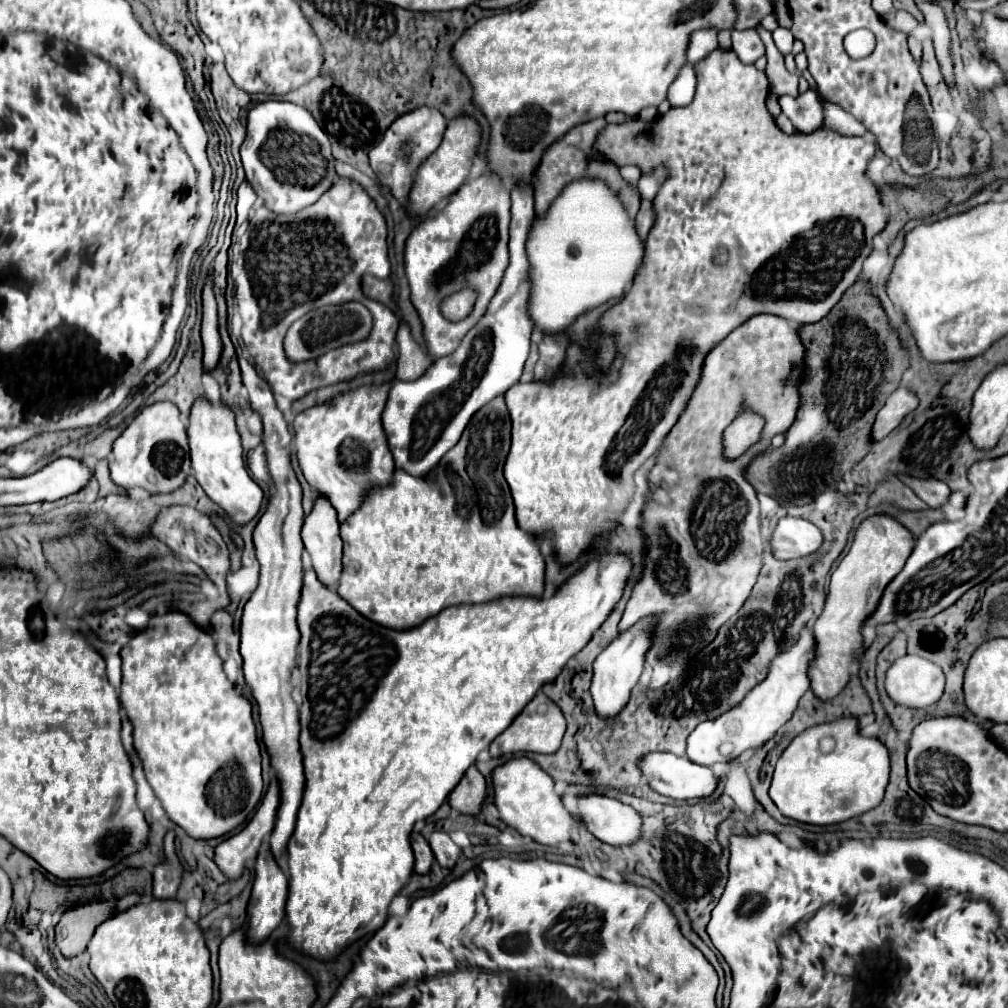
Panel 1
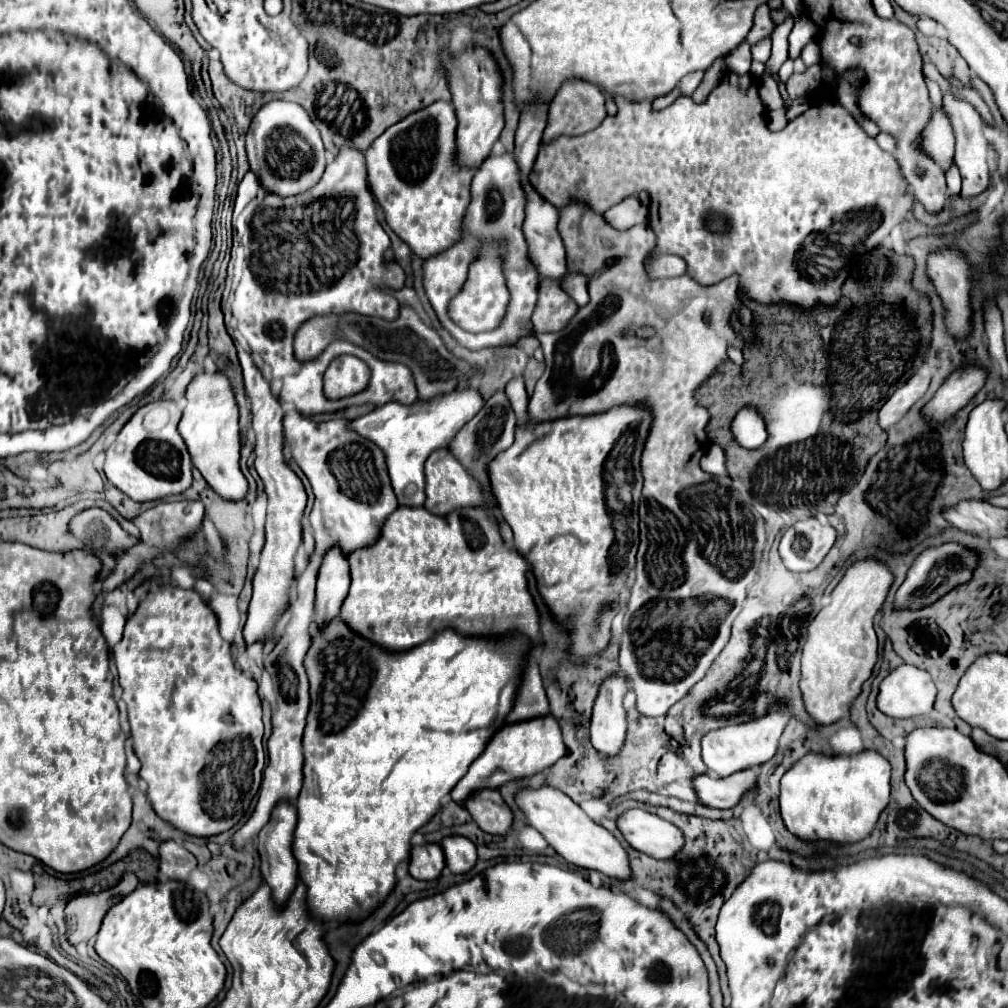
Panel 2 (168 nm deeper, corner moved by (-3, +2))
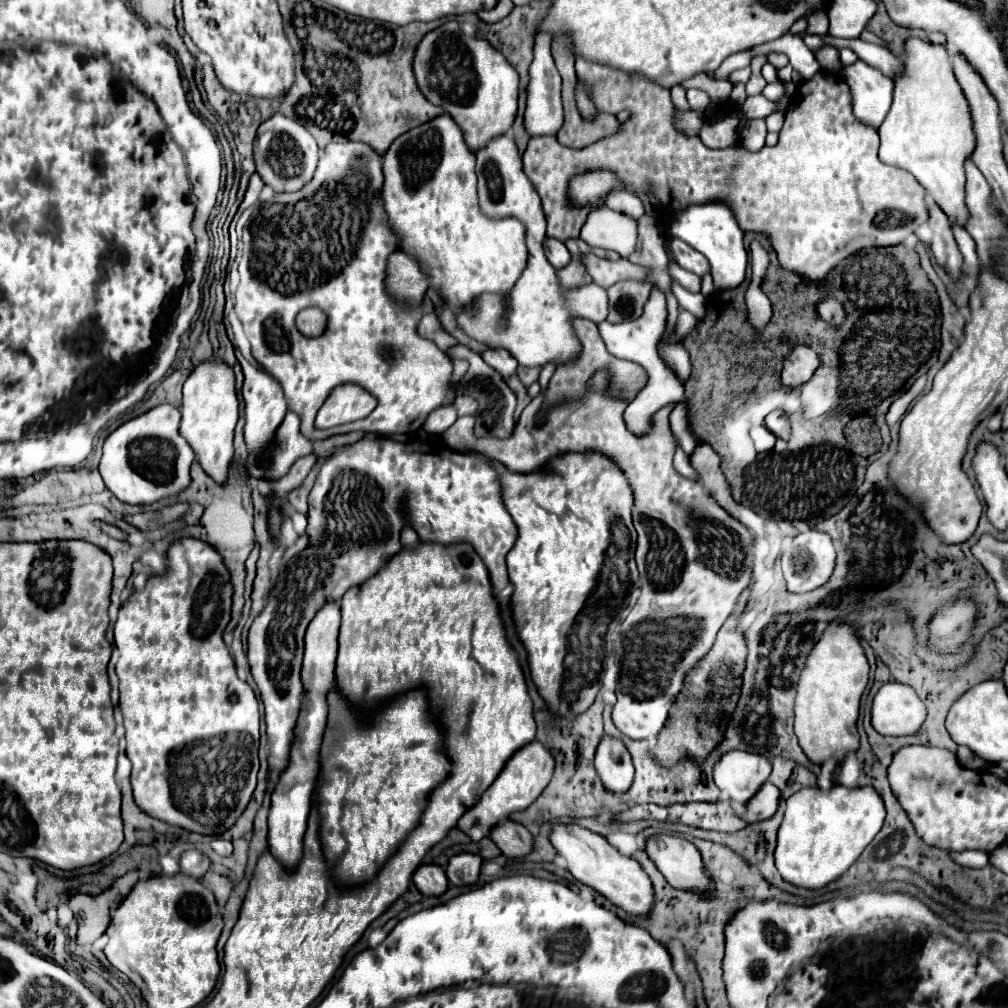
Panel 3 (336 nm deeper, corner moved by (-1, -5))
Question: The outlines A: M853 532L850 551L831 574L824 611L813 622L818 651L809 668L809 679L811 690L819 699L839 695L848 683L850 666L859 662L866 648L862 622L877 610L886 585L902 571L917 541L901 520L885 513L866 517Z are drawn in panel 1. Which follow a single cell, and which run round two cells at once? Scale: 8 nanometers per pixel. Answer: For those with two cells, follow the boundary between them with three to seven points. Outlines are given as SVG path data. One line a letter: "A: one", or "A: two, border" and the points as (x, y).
A: one

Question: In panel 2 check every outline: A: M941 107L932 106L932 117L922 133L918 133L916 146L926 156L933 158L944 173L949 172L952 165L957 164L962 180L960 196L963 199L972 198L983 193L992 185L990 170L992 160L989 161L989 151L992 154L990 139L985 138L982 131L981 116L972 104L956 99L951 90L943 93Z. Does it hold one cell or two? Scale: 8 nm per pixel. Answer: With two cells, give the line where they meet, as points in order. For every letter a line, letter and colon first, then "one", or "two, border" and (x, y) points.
A: two, border (944, 105), (955, 137), (954, 163)

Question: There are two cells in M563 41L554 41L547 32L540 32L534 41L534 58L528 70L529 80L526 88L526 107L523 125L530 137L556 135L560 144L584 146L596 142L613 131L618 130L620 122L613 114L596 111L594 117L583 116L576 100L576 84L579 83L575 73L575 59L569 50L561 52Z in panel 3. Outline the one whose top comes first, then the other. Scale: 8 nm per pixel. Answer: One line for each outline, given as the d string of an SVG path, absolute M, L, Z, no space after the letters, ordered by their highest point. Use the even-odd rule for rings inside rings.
M540 32L534 41L534 58L528 70L529 80L526 88L526 107L523 114L523 125L530 137L557 135L564 121L562 106L562 79L556 68L551 53L551 43L554 40L547 32Z
M553 41L551 43L551 53L555 60L556 68L561 75L562 79L562 106L564 108L564 121L563 126L557 132L557 140L560 144L570 146L584 146L596 142L608 134L612 134L613 131L618 130L620 122L613 114L608 114L605 111L596 111L594 117L583 116L582 111L579 111L578 100L576 100L576 84L579 83L577 75L575 73L575 59L572 59L572 55L569 54L569 50L565 49L565 52L561 52L563 48L563 41Z

